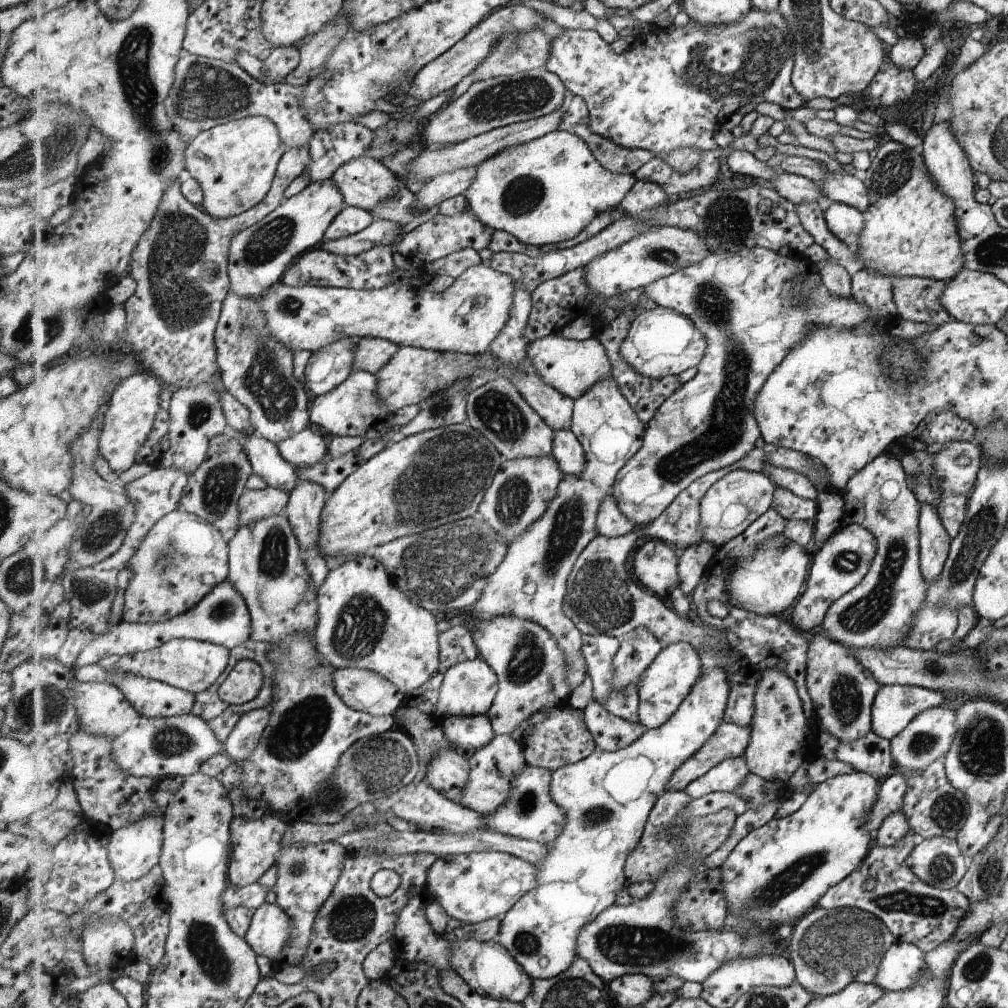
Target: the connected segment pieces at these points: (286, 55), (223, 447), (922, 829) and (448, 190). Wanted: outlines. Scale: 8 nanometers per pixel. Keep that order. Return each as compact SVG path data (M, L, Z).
M297 45L276 47L265 61L265 83L283 83L301 64L301 50Z
M232 432L222 433L210 442L207 460L199 466L199 470L188 476L188 485L181 496L180 508L213 524L229 542L240 528L239 501L249 489L248 480L253 474L252 462L240 437Z
M941 760L931 762L923 770L909 770L909 768L894 768L895 772L903 775L905 780L905 794L903 794L902 813L908 819L909 828L922 839L944 836L954 839L965 822L968 804L963 793L957 790L944 773Z
M475 167L463 168L449 174L441 174L426 184L417 194L415 208L417 212L425 213L435 206L440 206L445 200L459 194L463 195L471 188L475 180Z

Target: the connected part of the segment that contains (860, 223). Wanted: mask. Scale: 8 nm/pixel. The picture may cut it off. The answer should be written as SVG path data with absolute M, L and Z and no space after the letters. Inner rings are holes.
M834 202L826 211L825 216L831 230L843 242L857 247L861 242L861 234L865 232L866 214L854 206Z

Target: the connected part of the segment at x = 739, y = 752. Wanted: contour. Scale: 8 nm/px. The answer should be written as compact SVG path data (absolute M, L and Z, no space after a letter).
M723 722L707 744L673 774L665 790L685 791L691 782L704 777L721 762L743 757L752 742L752 730L751 726Z

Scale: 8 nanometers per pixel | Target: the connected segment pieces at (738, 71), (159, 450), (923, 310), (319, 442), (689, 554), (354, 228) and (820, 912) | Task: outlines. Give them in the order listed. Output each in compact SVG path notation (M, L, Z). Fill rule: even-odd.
M752 8L739 24L717 24L703 26L694 22L674 31L655 29L645 37L635 38L631 48L616 54L608 42L594 30L567 30L553 39L551 58L547 68L558 74L568 90L582 96L589 109L589 130L593 130L627 150L657 152L659 156L641 166L634 174L638 180L655 182L669 194L699 190L721 184L719 164L723 149L715 142L715 132L723 120L737 113L745 104L773 102L783 109L803 108L805 100L793 86L792 76L796 66L797 48L795 36L791 34L789 22L780 10L763 12ZM695 146L701 152L701 164L689 174L681 174L671 168L661 156L675 148Z
M159 410L157 418L155 418L155 424L153 424L153 430L147 438L147 442L141 446L141 450L137 452L136 462L139 464L150 464L154 467L157 466L163 456L167 454L169 448L171 448L169 440L171 416L170 411Z
M919 276L890 278L892 299L897 315L903 320L923 322L927 326L944 323L949 318L949 314L939 304L939 296L945 284L947 281Z
M309 426L303 432L279 442L277 448L281 456L294 467L311 466L329 459L329 445L327 446L327 440L323 435L323 431L321 434L321 431Z
M711 542L697 543L691 545L684 553L680 554L680 588L685 597L691 597L695 588L699 586L701 579L705 576L707 564L719 547Z
M345 205L341 214L339 214L339 216L333 220L333 224L329 226L329 230L327 230L327 234L325 234L325 240L334 241L357 234L365 230L368 226L371 226L374 219L375 215L368 210Z
M817 906L795 923L787 956L796 968L798 981L821 996L837 994L853 982L872 984L877 968L895 936L872 912L844 907L824 910Z

